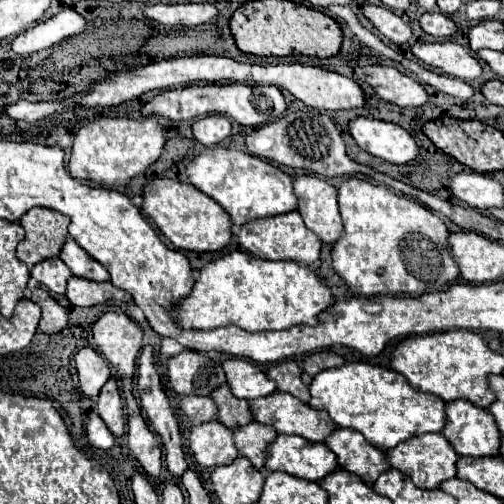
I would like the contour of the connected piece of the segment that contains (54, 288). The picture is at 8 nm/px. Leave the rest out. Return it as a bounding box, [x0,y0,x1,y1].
[30,258,72,294]

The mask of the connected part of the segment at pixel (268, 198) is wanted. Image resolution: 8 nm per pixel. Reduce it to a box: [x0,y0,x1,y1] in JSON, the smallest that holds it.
[186,146,296,226]

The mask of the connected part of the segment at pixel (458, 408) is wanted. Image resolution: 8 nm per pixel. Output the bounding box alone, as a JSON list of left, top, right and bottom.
[442,400,500,456]

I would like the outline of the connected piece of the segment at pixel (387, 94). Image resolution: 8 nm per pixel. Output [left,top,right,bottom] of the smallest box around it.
[356,66,430,108]

